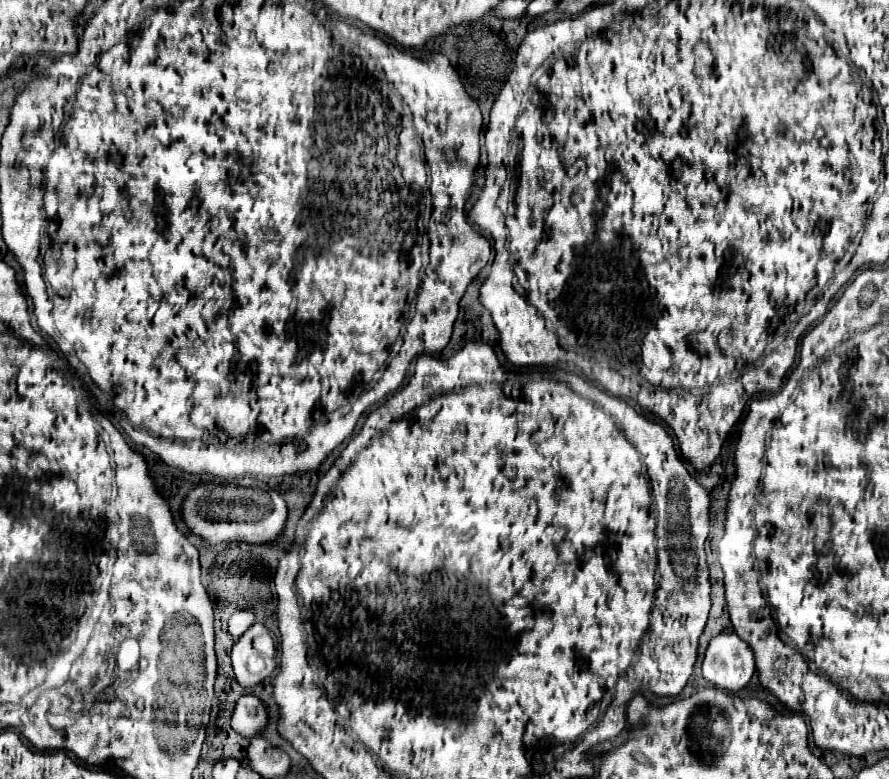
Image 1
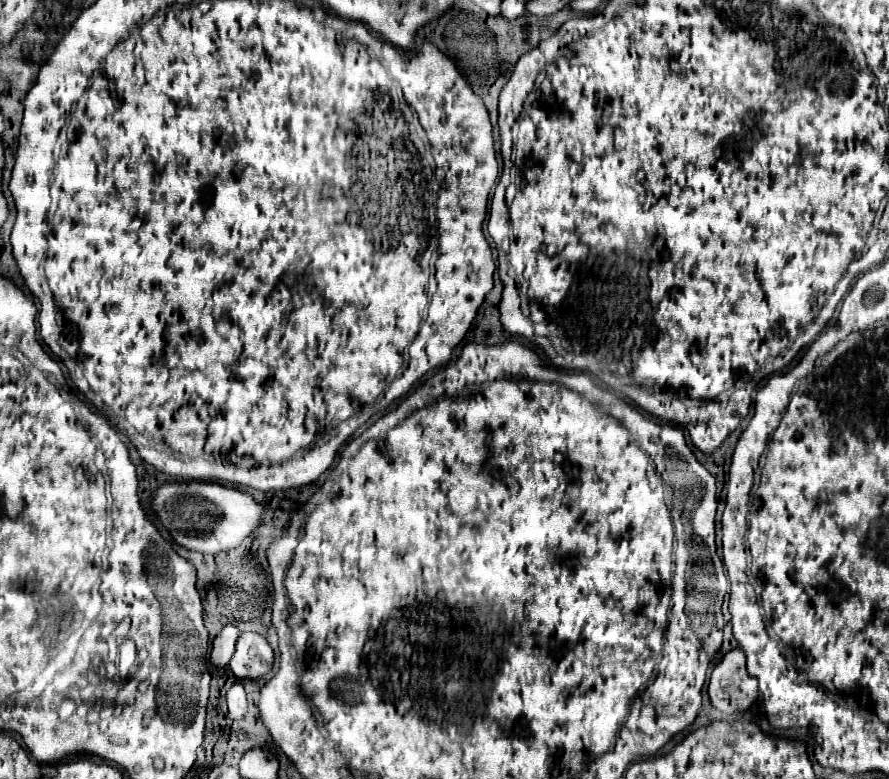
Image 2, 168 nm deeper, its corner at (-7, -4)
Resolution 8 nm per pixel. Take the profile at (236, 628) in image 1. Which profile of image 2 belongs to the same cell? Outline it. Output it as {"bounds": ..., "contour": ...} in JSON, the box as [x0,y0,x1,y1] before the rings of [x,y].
{"bounds":[212,625,240,667],"contour":[[[226,625],[218,637],[214,639],[214,647],[212,647],[212,665],[214,667],[224,667],[228,665],[228,661],[232,659],[234,655],[234,649],[236,649],[236,641],[240,637],[240,631],[236,625]]]}

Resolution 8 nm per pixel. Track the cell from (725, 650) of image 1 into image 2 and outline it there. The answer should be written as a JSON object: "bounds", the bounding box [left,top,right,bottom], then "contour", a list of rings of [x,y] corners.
{"bounds":[708,649,758,713],"contour":[[[732,649],[714,663],[708,695],[712,705],[724,713],[744,711],[758,699],[754,683],[756,679],[746,671],[744,653],[740,649]]]}

